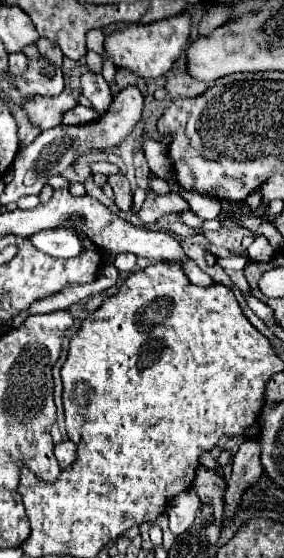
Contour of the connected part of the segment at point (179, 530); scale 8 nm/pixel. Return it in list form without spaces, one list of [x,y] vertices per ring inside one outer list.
[[[194,489],[184,491],[184,495],[180,493],[176,499],[172,499],[172,505],[166,509],[170,517],[170,531],[174,535],[182,535],[192,525],[198,507],[200,507],[200,499]]]

